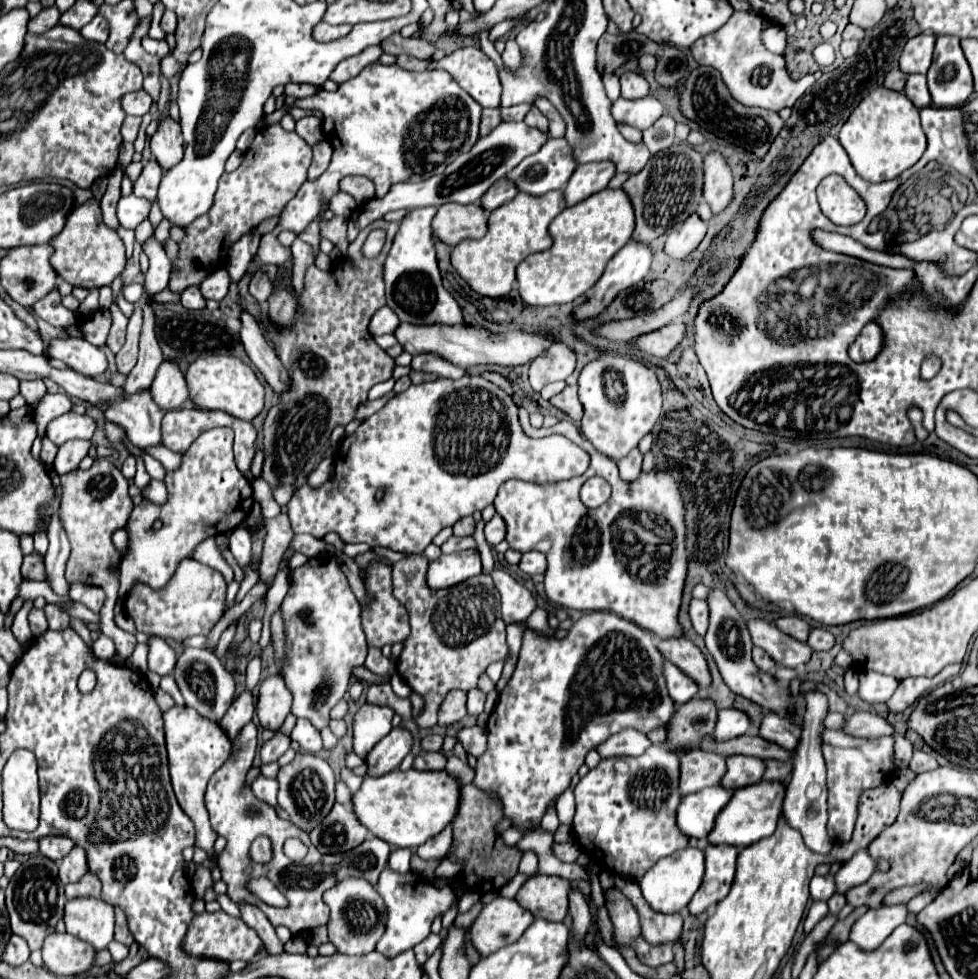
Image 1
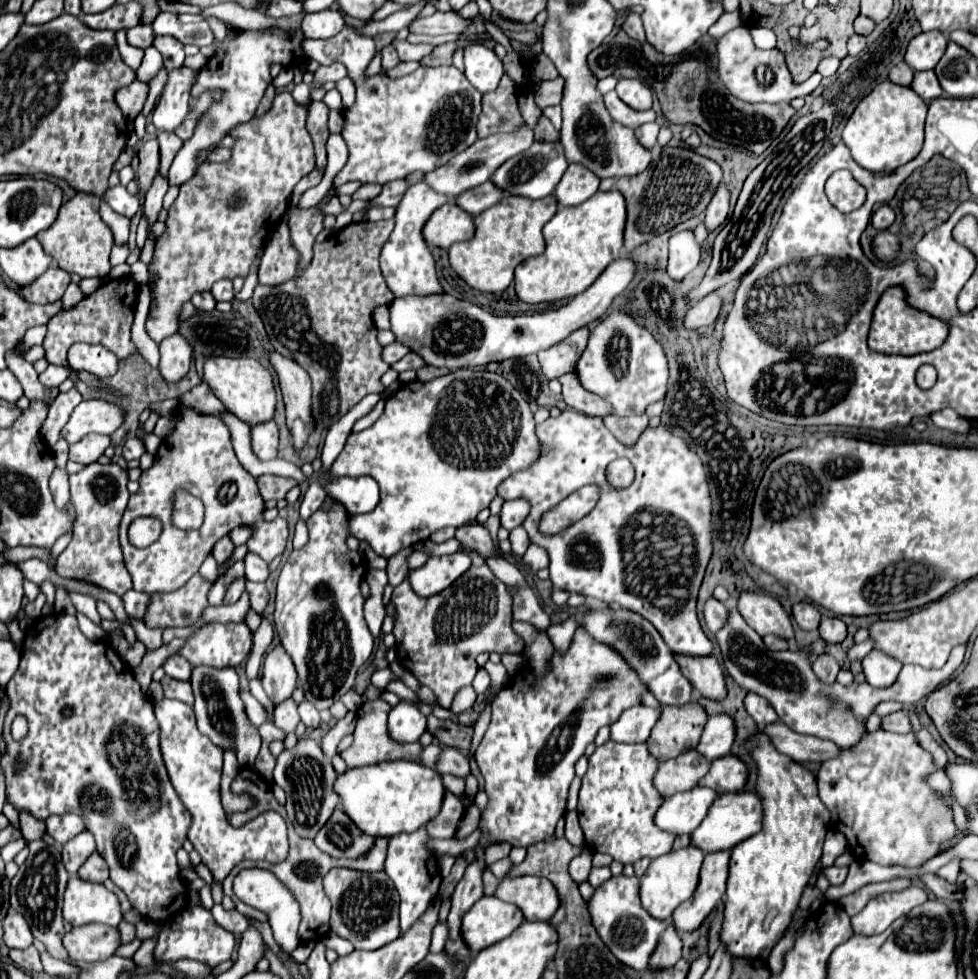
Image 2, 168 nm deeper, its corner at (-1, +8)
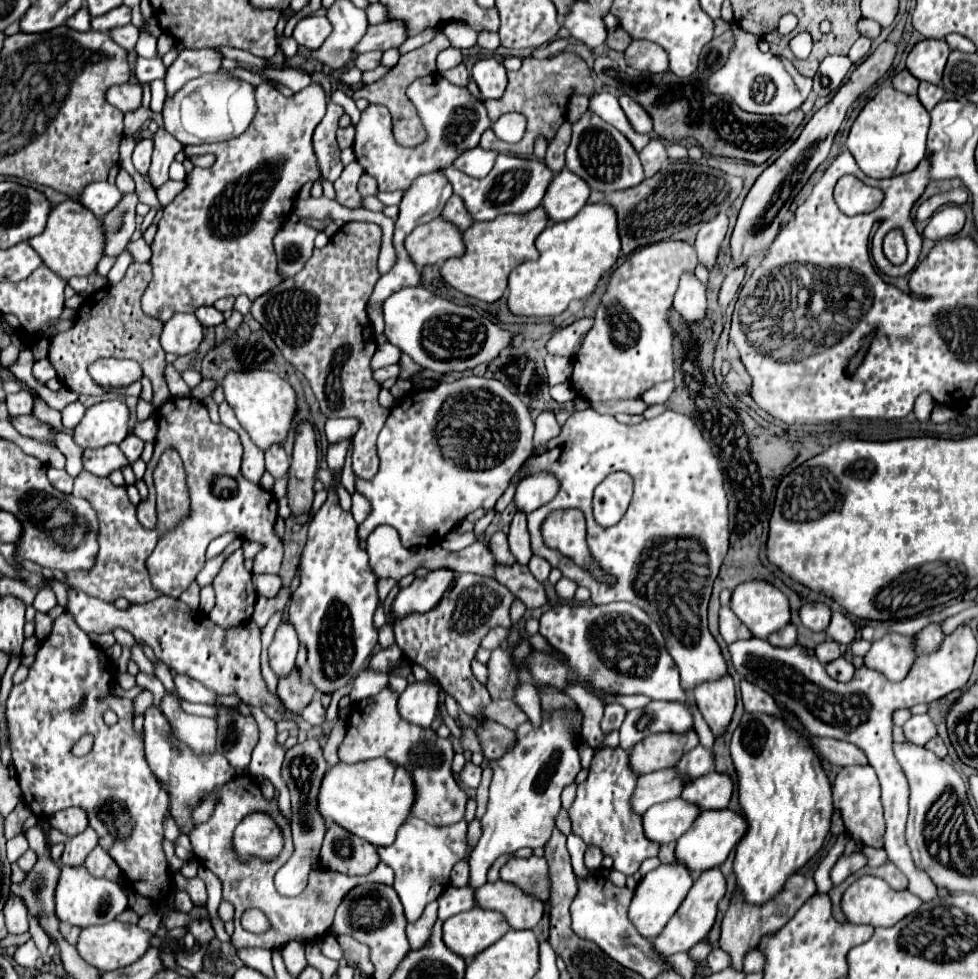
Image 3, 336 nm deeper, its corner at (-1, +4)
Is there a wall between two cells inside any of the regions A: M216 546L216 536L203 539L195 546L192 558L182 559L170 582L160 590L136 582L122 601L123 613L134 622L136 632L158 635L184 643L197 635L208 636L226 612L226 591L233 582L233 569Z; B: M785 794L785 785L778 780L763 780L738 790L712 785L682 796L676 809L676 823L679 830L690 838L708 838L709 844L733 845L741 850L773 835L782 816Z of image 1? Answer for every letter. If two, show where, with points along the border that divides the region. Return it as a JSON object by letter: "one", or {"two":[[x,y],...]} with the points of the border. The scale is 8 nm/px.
{"A":{"two":[[192,558],[218,570],[228,583]]},"B":{"two":[[735,790],[714,819],[714,824],[708,838]]}}

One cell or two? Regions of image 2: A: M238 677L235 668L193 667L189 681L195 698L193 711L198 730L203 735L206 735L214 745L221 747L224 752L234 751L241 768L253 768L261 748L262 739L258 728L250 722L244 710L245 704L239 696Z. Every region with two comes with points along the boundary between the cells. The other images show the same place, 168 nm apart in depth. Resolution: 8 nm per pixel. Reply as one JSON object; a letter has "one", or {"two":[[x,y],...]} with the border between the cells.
{"A":"one"}

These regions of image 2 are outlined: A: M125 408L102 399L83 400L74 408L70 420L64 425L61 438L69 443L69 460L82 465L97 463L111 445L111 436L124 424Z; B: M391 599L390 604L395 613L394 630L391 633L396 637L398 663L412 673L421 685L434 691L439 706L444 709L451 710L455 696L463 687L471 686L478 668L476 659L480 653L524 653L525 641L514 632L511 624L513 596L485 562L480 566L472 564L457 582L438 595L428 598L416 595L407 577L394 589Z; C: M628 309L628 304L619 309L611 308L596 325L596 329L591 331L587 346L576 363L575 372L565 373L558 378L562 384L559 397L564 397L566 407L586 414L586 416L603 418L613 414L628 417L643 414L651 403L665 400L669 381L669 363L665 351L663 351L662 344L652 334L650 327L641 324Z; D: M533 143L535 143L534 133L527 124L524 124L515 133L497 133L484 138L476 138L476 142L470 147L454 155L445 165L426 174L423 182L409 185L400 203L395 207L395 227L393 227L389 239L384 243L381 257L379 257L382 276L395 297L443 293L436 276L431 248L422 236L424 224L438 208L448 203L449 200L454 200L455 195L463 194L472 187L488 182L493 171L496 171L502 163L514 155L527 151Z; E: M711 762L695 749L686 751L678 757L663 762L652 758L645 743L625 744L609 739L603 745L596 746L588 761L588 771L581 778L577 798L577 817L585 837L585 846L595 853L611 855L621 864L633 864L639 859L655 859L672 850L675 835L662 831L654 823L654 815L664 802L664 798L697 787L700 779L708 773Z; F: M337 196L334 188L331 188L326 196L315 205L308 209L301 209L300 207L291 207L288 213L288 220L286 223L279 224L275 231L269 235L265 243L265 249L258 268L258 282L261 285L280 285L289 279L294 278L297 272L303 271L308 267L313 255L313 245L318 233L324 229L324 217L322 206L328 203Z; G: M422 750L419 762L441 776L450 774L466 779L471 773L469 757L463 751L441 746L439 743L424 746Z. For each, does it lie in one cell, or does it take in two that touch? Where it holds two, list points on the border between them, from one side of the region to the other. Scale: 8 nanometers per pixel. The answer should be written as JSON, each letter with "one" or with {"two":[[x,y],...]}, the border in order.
{"A":{"two":[[110,436],[101,433],[89,433],[80,440],[69,444]]},"B":"one","C":{"two":[[575,372],[579,382],[586,389],[599,395],[612,408],[613,413]]},"D":{"two":[[423,182],[425,181],[434,190],[444,194],[449,199]]},"E":{"two":[[659,762],[651,782],[663,798]]},"F":{"two":[[285,223],[289,228],[291,243],[300,255],[297,271]]},"G":{"two":[[443,746],[436,761],[436,769],[439,773]]}}

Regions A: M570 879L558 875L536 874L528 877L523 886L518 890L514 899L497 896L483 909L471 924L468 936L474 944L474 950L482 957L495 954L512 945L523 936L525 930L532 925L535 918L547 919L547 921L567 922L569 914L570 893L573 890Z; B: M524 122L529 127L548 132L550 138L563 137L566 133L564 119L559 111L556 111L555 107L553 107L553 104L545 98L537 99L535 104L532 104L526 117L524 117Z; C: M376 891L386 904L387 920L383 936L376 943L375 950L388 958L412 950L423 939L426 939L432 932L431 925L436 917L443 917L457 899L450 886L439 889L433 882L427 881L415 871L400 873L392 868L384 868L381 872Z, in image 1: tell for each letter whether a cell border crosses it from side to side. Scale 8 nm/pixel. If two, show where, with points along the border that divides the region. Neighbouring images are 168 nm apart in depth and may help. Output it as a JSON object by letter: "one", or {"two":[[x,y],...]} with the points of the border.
{"A":{"two":[[514,899],[524,908],[535,917]]},"B":{"two":[[535,104],[547,120],[548,131]]},"C":"one"}

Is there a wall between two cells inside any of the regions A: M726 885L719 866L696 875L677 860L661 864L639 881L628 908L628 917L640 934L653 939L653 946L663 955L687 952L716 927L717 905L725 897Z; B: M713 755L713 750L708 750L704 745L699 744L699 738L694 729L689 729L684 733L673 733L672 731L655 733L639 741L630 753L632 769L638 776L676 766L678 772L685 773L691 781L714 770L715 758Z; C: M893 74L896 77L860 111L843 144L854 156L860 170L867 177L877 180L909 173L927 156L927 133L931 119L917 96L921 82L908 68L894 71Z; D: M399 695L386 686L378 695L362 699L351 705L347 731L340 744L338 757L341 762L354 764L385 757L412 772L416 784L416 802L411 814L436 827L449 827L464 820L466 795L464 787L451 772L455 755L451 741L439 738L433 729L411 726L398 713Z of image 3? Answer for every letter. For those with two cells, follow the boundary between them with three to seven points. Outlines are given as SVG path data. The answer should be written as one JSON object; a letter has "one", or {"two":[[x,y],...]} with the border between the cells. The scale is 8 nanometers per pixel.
{"A":{"two":[[696,875],[691,889],[679,904],[679,907],[662,930],[652,938]]},"B":{"two":[[699,744],[686,752],[677,761],[676,765]]},"C":{"two":[[889,84],[901,92],[916,95]]},"D":"one"}

